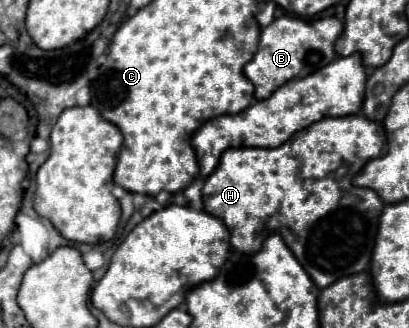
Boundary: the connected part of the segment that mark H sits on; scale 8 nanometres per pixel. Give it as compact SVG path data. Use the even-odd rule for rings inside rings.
M360 115L324 119L320 123L310 125L306 135L304 131L300 131L290 141L274 149L228 149L224 151L216 171L204 181L204 211L224 221L224 225L230 229L230 247L238 253L250 255L260 251L265 237L272 233L272 230L280 231L282 239L288 243L290 251L312 277L312 281L318 287L328 287L330 283L342 277L368 271L370 267L370 251L374 247L372 241L384 203L372 189L354 187L352 177L368 159L384 155L384 151L386 139L382 125L372 123L370 119L364 119Z

